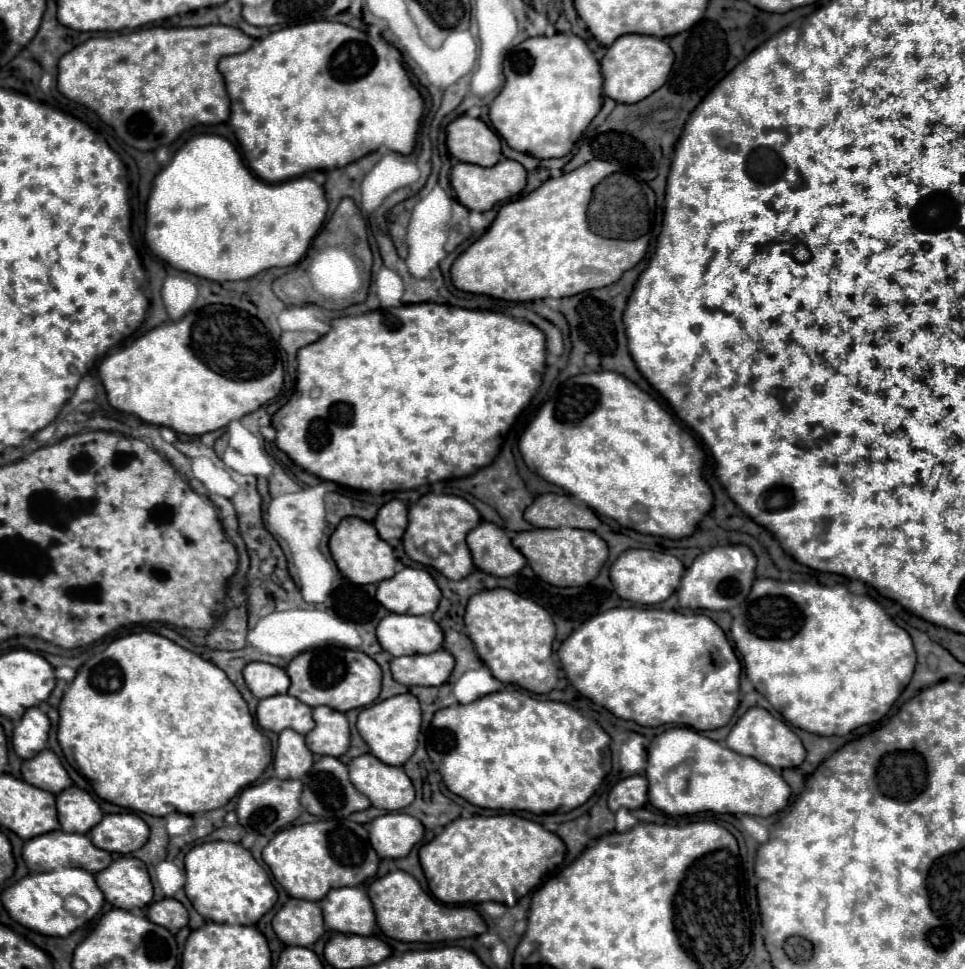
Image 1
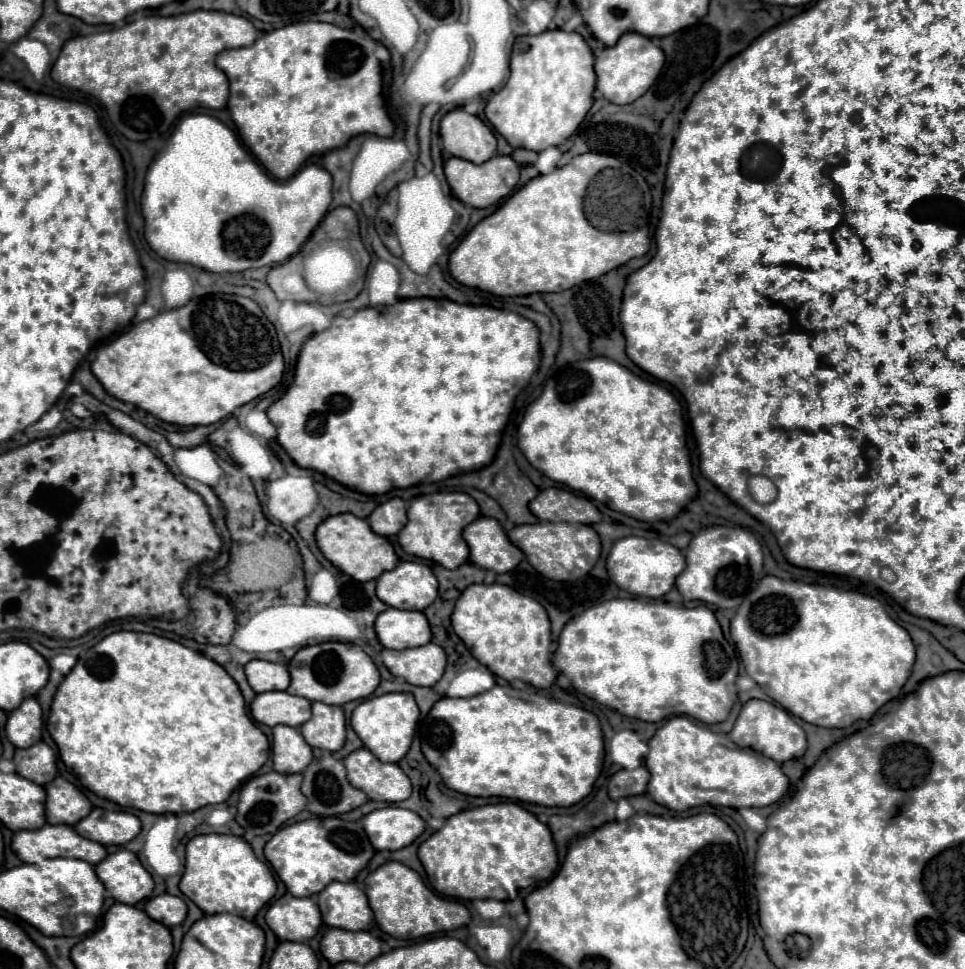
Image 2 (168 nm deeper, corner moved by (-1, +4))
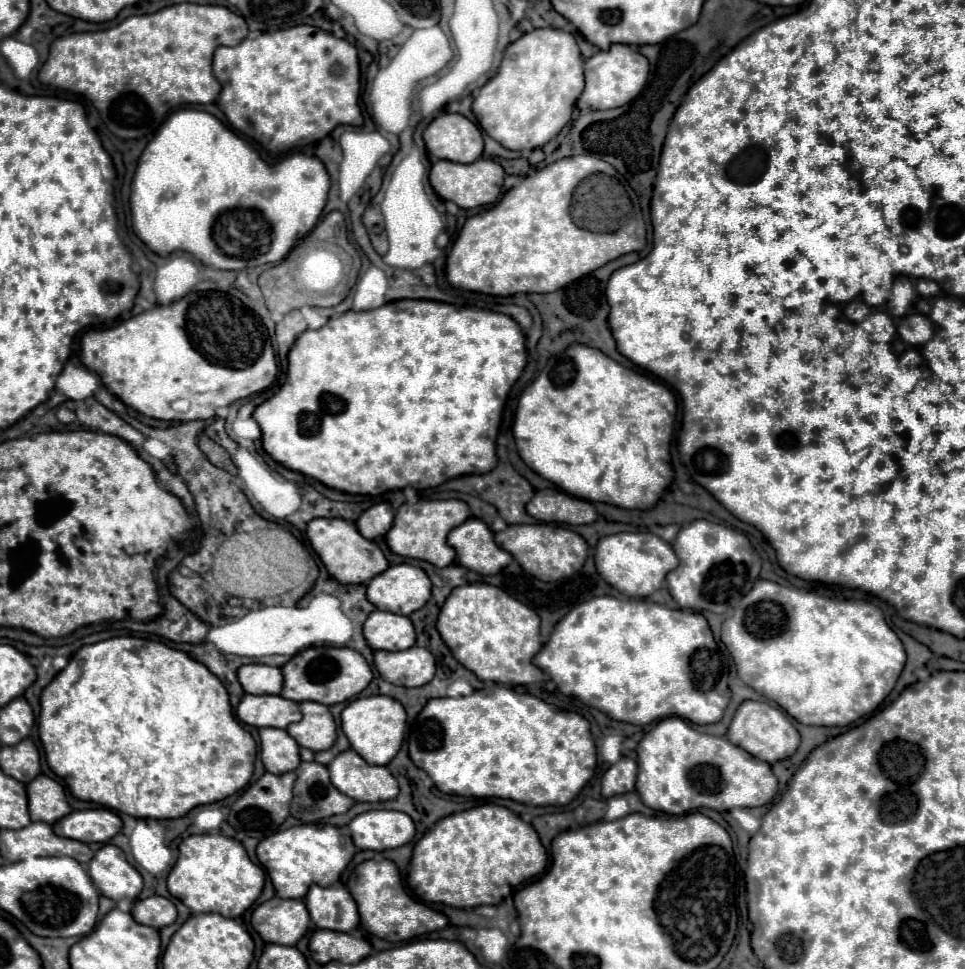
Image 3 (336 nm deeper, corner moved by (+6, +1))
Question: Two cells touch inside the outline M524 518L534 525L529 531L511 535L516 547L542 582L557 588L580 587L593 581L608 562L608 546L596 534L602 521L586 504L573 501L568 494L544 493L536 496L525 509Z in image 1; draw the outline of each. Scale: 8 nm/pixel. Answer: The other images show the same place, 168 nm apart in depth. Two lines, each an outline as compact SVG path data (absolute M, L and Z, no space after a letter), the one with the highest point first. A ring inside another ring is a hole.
M544 493L525 509L524 518L534 528L559 527L597 530L602 524L598 514L586 504L573 501L568 494Z
M559 527L557 529L531 528L511 535L516 547L542 582L557 588L580 587L593 581L601 567L608 562L608 546L594 530Z

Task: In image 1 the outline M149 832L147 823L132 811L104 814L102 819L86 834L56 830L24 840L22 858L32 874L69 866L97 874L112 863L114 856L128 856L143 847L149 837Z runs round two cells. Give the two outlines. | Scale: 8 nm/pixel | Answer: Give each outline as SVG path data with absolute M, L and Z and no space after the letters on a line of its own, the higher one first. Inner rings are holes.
M132 811L104 814L86 835L94 847L113 856L128 856L145 845L149 827Z
M60 830L48 831L43 835L33 836L31 839L24 840L24 842L22 858L25 866L28 867L32 874L58 870L58 868L69 866L86 869L86 871L97 874L99 871L104 871L112 863L114 857L107 851L94 847L86 834Z

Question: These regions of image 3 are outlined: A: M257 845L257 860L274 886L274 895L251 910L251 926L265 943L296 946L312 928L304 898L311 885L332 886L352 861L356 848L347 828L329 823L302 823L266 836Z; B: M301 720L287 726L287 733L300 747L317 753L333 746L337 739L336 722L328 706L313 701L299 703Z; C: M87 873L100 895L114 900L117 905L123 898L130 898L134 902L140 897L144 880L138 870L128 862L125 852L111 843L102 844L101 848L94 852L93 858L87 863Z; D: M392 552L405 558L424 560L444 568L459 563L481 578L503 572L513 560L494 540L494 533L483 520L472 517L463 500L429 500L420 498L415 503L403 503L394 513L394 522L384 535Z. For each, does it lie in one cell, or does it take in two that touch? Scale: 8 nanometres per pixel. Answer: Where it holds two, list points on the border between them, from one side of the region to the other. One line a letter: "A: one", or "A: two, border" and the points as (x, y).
A: two, border (276, 895), (283, 898), (303, 899)
B: one
C: one
D: two, border (471, 517), (469, 516), (457, 525), (446, 536), (446, 541), (454, 550), (456, 562)

